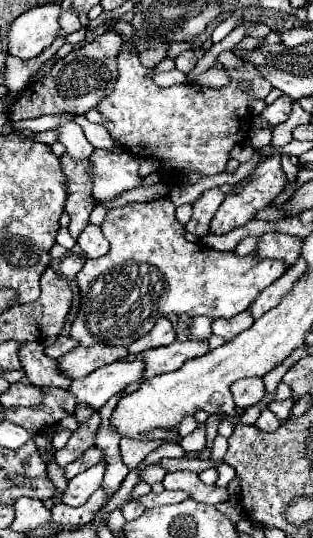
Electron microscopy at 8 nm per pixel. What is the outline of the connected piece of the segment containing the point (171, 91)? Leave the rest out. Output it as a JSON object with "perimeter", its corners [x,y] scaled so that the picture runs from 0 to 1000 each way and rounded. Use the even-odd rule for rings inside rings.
{"perimeter":[[[393,93],[374,115],[380,145],[367,152],[367,167],[310,197],[310,204],[348,219],[342,238],[355,253],[412,275],[419,286],[527,297],[565,320],[629,316],[649,327],[712,320],[732,297],[732,279],[789,260],[789,190],[808,178],[802,167],[815,167],[815,182],[847,182],[872,164],[796,119],[776,119],[770,134],[744,130],[744,156],[719,164],[655,164],[636,156],[514,164],[489,152],[489,145],[470,141],[482,130],[444,115],[444,100],[425,93]],[[764,149],[802,152],[802,167],[764,167]]]}

